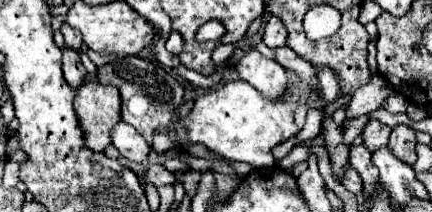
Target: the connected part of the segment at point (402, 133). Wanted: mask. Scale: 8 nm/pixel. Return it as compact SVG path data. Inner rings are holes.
M402 124L394 126L388 142L390 152L394 152L394 156L398 156L402 162L414 166L416 162L414 146L416 146L416 132L410 126L402 126Z

